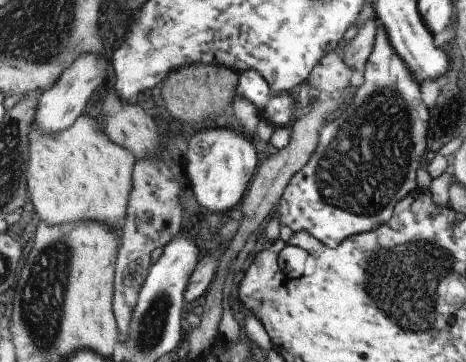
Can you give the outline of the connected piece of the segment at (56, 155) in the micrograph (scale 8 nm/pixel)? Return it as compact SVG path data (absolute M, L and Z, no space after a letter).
M81 113L67 129L55 135L43 135L31 123L27 133L27 169L26 187L33 211L40 221L47 225L75 223L75 221L97 221L109 225L113 231L119 231L125 217L131 175L135 157L125 147L111 143L111 139L95 127L95 119Z

